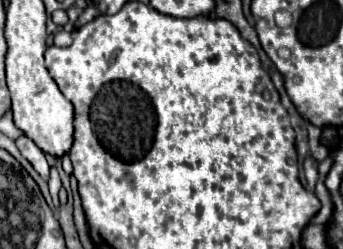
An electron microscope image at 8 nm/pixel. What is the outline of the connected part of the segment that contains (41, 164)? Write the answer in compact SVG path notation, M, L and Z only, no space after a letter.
M20 136L20 138L16 138L16 146L18 146L18 150L22 152L22 156L38 170L38 174L40 176L44 176L44 178L48 178L48 170L50 170L50 166L48 166L48 160L46 160L46 156L44 156L44 152L28 138L28 136Z

